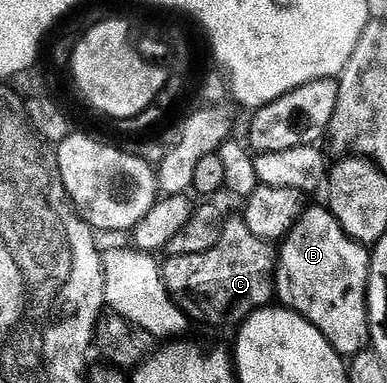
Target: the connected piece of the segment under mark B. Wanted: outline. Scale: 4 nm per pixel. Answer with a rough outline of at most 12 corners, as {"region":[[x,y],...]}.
{"region":[[304,208],[275,292],[343,358],[371,345],[371,253]]}

